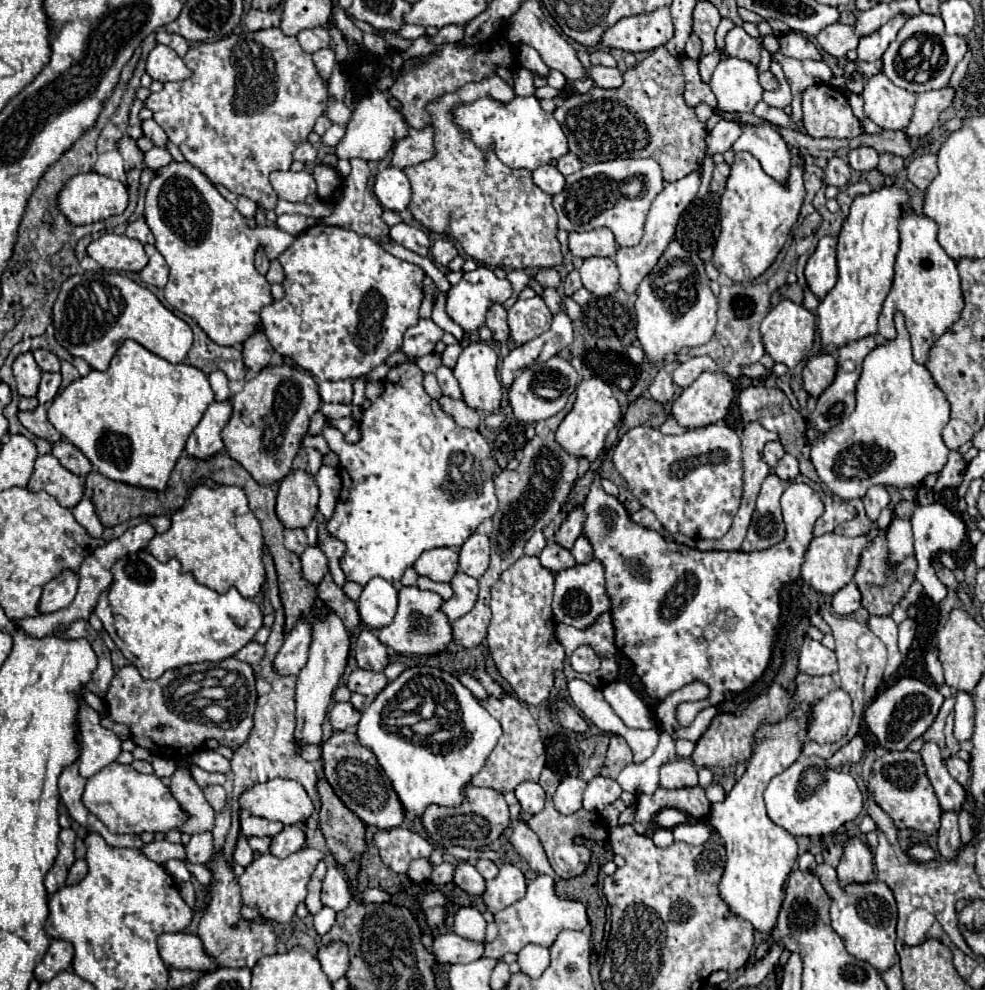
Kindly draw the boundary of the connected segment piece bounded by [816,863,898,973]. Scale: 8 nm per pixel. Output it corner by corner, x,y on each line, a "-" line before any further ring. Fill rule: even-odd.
826,863
818,865
816,875
832,899
832,905
830,905
832,929
842,937
846,951
854,955
856,959
870,963
880,973
886,971
894,963
894,957
896,957
894,943
896,943
898,911
896,911
896,899
894,899
892,889
888,889
888,885
884,885
882,881
848,883
846,887
840,887
836,869

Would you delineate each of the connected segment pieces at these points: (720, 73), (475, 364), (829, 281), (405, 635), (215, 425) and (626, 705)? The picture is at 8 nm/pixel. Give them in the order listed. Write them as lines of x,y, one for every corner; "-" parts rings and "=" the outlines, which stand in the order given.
738,57
720,59
710,87
718,99
718,107
732,113
750,113
764,93
758,83
758,69
=
484,341
470,343
458,357
458,363
454,367
454,377
460,383
462,397
466,405
472,409
482,409
482,411
499,411
502,400
503,386
498,377
498,355
494,347
490,347
=
822,237
816,251
806,263
806,281
810,291
824,299
828,291
836,285
838,265
836,265
836,237
=
402,587
398,591
398,611
394,615
394,621
386,627
374,629
376,637
390,645
400,655
436,655
442,649
446,649
452,643
452,629
448,629
448,619
444,613
440,613
442,597
414,587
=
214,401
206,409
202,421
196,425
192,435
188,437
186,449
184,449
186,455
206,461
206,459
214,457
216,453
222,453
224,451
224,443
220,439
220,431
228,423
230,415
232,415
230,401
224,401
224,403
=
624,681
608,683
604,687
604,699
612,705
616,715
624,721
624,725
632,729
654,729
656,727
656,721
652,719
644,701

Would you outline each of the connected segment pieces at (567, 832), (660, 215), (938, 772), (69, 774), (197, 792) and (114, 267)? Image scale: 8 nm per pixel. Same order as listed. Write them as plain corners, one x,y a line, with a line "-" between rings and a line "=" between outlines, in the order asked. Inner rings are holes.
544,769
544,771
542,771
538,783
540,783
540,785
544,787
544,791
546,791
546,805
544,805
544,809
542,809
538,815
530,817
526,823
528,823
528,827
540,837
540,843
544,845
544,850
548,853
548,857
552,857
552,853
554,853
558,847
570,843
576,835
586,837
586,839
590,839
590,841
606,841
606,839
608,839
608,827
606,827
604,819
602,819
598,813
580,809
580,811
576,811
574,815
560,815
560,813
554,809
552,797
554,797
554,789
558,787
560,781
558,781
558,777
556,777
550,769
=
700,171
698,173
692,173
680,181
674,181
674,183
668,183
664,185
664,191
654,199
652,203
652,209
648,213
648,219
646,219
646,227
644,227
644,237
638,245
634,247
620,247
614,255
614,263
618,265
618,271
620,271
620,287
632,295
636,291
636,287
640,285
640,281
652,271
652,267
656,265
656,261
660,259
660,255
664,253
664,249
668,247
674,231
676,231
676,225
678,225
678,219
682,215
682,211
692,203
692,199
696,197
696,191
700,187
=
932,741
924,743
924,747
920,749
920,755
926,763
926,769
928,769
928,777
930,777
930,783
936,791
936,797
942,805
942,809
952,809
954,813
958,813
964,803
966,803
966,791
964,787
954,779
950,777
950,773
946,771
944,767
944,761
940,757
940,747
=
76,761
72,767
68,767
68,769
62,771
60,781
58,781
60,797
62,797
62,801
64,801
70,817
72,817
76,823
80,823
82,827
86,827
88,831
100,833
100,835
106,839
106,843
108,843
108,829
106,829
106,827
84,807
84,803
82,803
82,793
84,793
86,779
80,777
76,765
78,765
78,761
=
178,767
176,773
170,777
172,785
170,791
176,797
178,805
184,809
188,819
180,825
180,833
202,833
214,827
214,811
206,801
202,789
194,783
190,771
186,767
=
102,235
88,245
88,255
108,271
142,271
148,263
148,255
140,241
126,235

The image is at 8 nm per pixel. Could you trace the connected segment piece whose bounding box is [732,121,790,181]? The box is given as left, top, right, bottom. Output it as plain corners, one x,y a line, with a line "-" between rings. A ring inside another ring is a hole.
762,121
760,125
746,125
744,133
738,137
732,149
752,153
770,177
776,181
786,181
790,169
788,145
770,121

